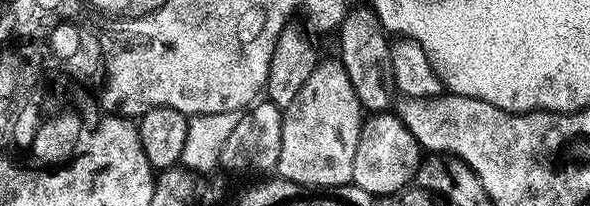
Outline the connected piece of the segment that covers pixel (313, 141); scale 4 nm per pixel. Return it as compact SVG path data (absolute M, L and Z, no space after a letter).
M319 61L297 92L296 98L284 110L277 177L295 181L303 188L341 188L353 183L352 168L363 121L362 105L341 61Z

